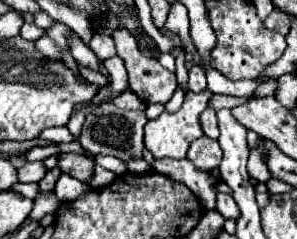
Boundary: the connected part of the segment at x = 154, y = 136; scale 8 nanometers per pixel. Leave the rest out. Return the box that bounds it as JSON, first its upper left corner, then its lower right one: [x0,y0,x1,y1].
[145,89,213,159]

